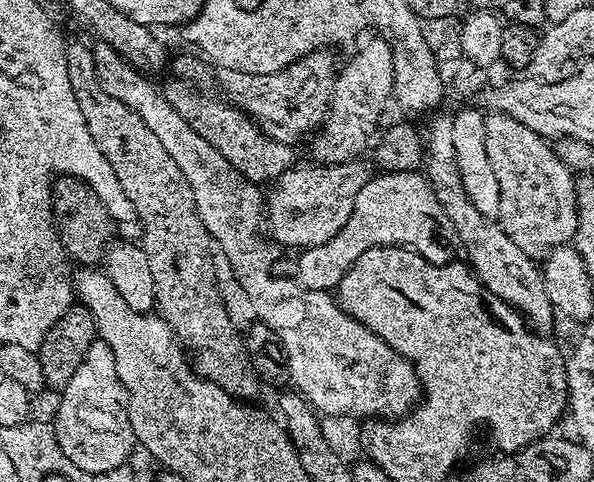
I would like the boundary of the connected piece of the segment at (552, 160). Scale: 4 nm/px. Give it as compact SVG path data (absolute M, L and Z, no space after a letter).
M489 111L483 117L485 128L485 147L487 163L495 175L495 183L499 185L499 207L496 220L499 227L509 236L511 243L528 255L544 254L550 249L556 249L572 242L573 232L577 229L577 201L575 179L571 170L552 148L544 145L533 130L519 123L505 113Z

